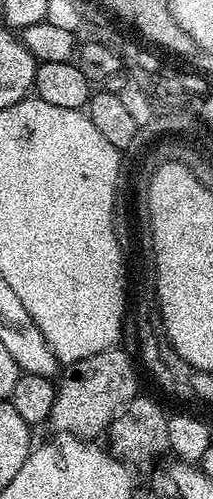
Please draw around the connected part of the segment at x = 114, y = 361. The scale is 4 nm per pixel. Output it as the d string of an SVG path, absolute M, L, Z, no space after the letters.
M124 349L104 350L87 360L79 360L68 367L65 379L57 386L55 404L51 408L48 425L65 436L97 440L108 431L110 422L122 406L138 397L137 370L134 359Z

